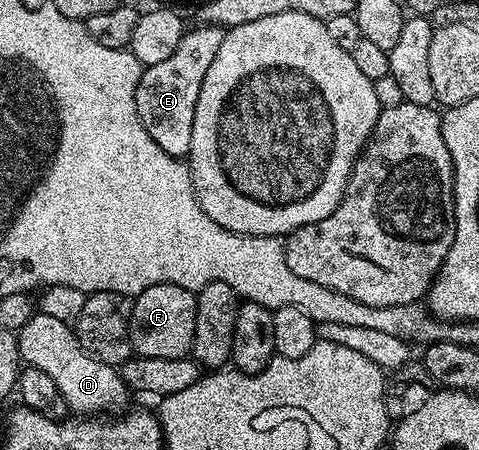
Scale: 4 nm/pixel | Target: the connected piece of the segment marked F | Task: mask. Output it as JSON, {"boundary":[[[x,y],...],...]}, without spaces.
{"boundary":[[[153,285],[133,298],[130,306],[130,347],[139,357],[182,359],[194,348],[197,296],[175,285]]]}

